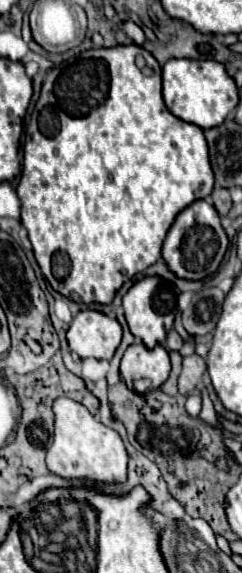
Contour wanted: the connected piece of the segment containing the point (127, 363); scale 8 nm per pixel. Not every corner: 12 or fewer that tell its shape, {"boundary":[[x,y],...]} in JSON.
{"boundary":[[129,345],[121,377],[129,389],[149,379],[149,391],[167,381],[169,355],[161,345],[147,351]]}

